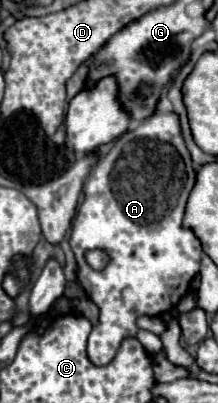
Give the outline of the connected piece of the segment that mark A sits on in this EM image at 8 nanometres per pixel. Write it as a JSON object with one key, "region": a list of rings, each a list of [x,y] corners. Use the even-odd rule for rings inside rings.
{"region":[[[156,112],[152,118],[140,122],[134,130],[128,130],[126,134],[122,134],[114,146],[110,148],[110,152],[92,168],[86,184],[84,184],[84,202],[80,204],[76,216],[74,216],[74,224],[72,224],[72,236],[70,236],[70,246],[72,246],[72,252],[76,256],[76,262],[78,262],[78,282],[82,284],[82,288],[86,290],[86,294],[90,296],[90,300],[100,308],[100,324],[96,324],[92,328],[92,334],[88,338],[88,358],[92,364],[96,366],[106,366],[114,356],[116,356],[116,350],[120,346],[120,342],[128,336],[136,336],[138,332],[138,326],[136,326],[136,318],[146,314],[146,316],[160,316],[164,312],[168,312],[170,308],[174,308],[190,290],[190,282],[192,278],[198,274],[198,268],[200,268],[200,258],[202,258],[202,244],[200,240],[196,238],[196,234],[190,230],[190,228],[184,228],[182,226],[182,218],[184,218],[184,208],[186,208],[186,200],[188,200],[188,194],[190,190],[194,188],[196,184],[196,170],[192,166],[192,158],[190,158],[190,152],[182,140],[182,132],[180,132],[180,120],[178,120],[178,114],[176,112]],[[88,250],[104,250],[108,254],[108,266],[104,266],[102,270],[92,270],[84,258],[84,254]]]}

